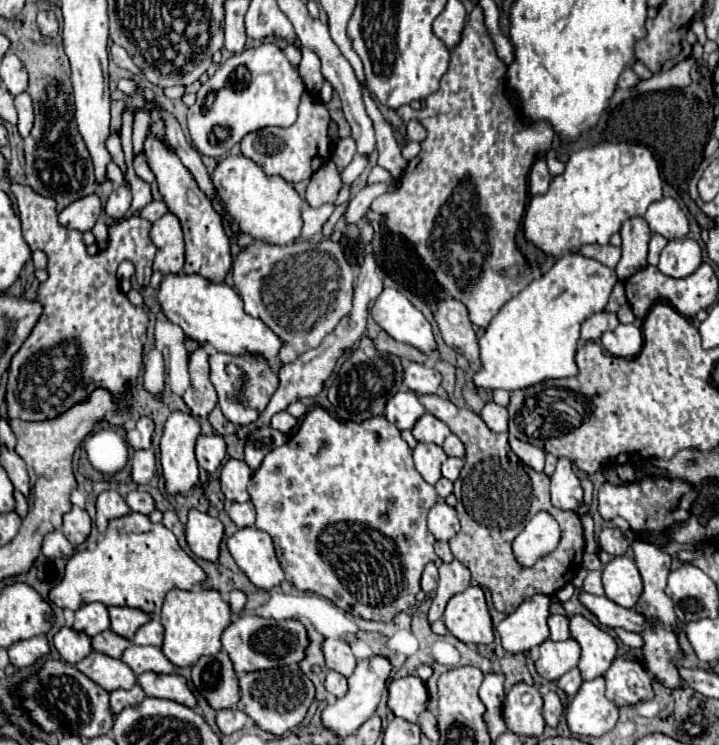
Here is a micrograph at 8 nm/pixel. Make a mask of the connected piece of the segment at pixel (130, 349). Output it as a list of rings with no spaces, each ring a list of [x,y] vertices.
[[[11,181],[11,193],[17,199],[25,241],[31,249],[41,249],[49,259],[49,279],[39,285],[35,297],[43,305],[43,313],[11,359],[7,405],[11,419],[45,421],[85,399],[99,385],[121,395],[125,393],[125,381],[135,383],[149,317],[143,307],[131,305],[115,273],[119,263],[129,259],[135,265],[139,285],[149,285],[157,249],[149,239],[151,221],[133,215],[109,225],[107,247],[97,255],[89,255],[83,234],[59,225],[53,197],[43,197],[29,185],[15,181]]]

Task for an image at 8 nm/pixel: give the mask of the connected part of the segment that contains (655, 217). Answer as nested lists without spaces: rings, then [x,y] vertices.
[[[663,197],[651,203],[645,219],[649,229],[665,239],[683,239],[689,233],[689,221],[673,197]]]

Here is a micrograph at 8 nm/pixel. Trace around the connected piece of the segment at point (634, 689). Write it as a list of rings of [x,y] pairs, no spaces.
[[[631,653],[621,655],[613,661],[609,671],[605,673],[607,681],[607,697],[623,707],[635,705],[639,701],[649,701],[655,697],[653,693],[653,677]]]

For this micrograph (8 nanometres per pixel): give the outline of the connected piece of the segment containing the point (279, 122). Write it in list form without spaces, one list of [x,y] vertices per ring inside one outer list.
[[[261,43],[229,57],[209,81],[197,91],[195,105],[189,107],[187,125],[193,145],[209,157],[223,157],[247,133],[265,127],[291,127],[297,119],[297,105],[305,93],[299,69],[289,63],[275,43]]]

